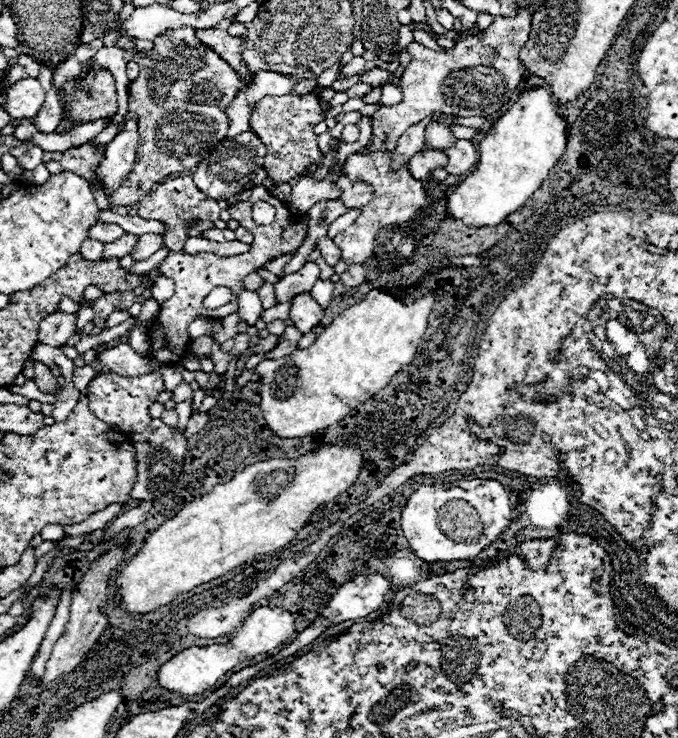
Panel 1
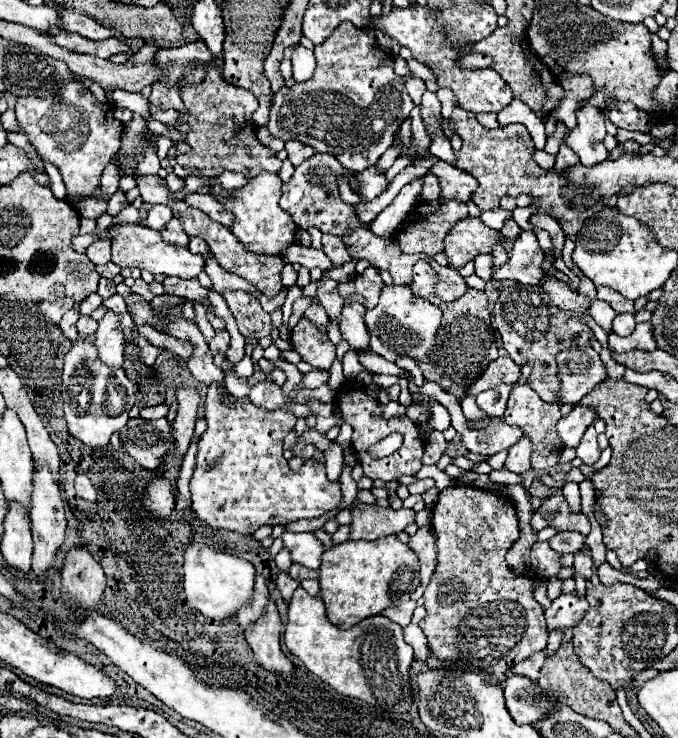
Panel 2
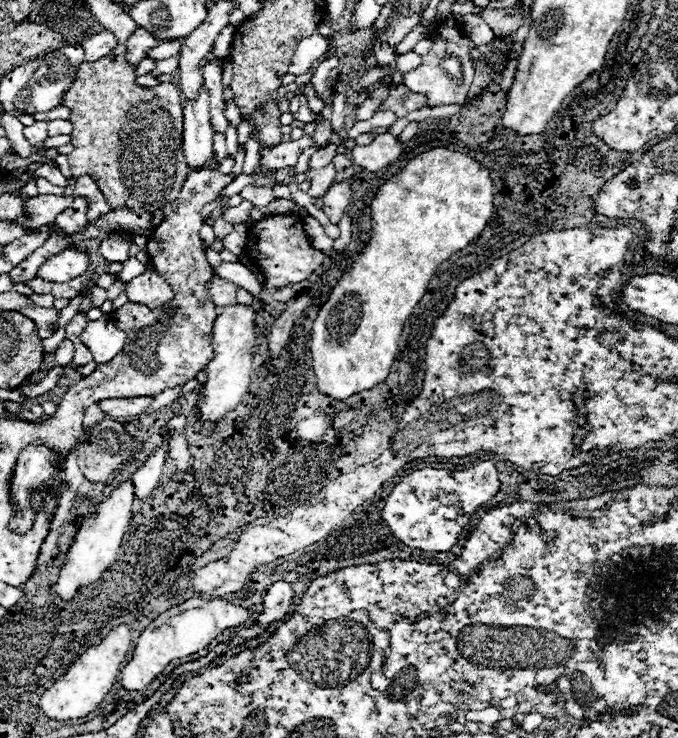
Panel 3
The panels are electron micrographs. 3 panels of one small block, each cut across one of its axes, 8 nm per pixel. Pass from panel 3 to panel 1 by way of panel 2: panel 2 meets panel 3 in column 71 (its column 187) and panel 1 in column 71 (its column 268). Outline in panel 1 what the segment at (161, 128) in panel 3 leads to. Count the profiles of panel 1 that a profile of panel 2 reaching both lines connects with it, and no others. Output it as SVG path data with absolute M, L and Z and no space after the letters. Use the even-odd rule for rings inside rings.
M90 142L90 144L84 144L80 148L66 150L60 164L62 164L64 172L74 172L74 174L78 174L78 176L82 176L82 178L86 178L90 182L92 172L96 170L102 154L104 154L104 148L100 152L96 152L92 142Z

